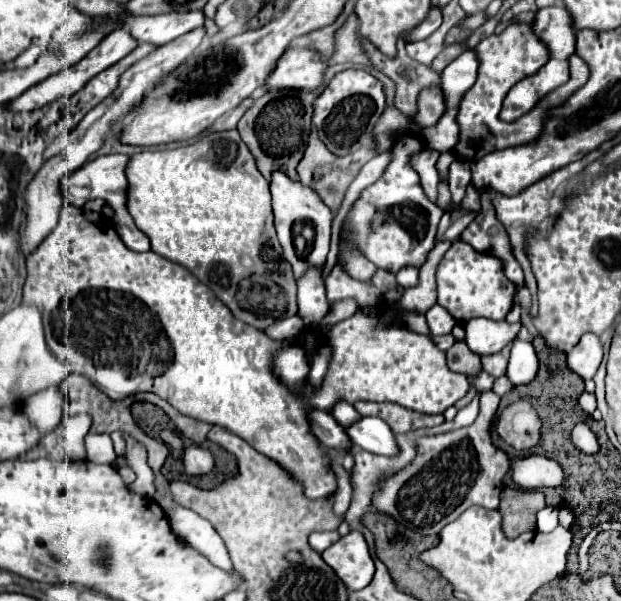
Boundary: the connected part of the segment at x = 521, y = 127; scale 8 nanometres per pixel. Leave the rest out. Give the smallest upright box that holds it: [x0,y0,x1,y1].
[459,24,589,148]

